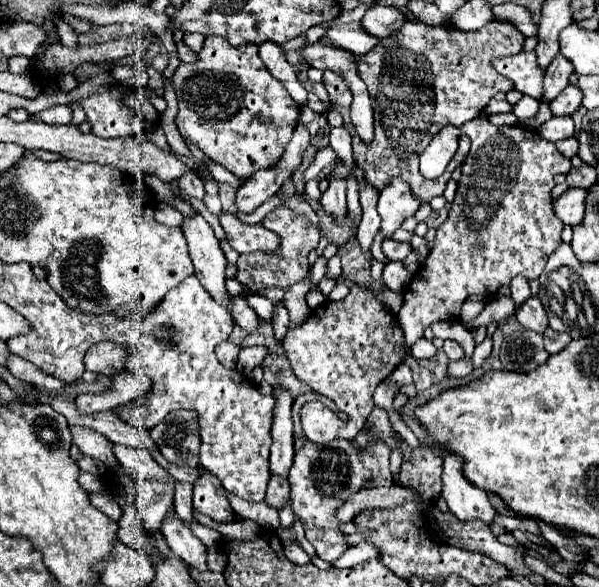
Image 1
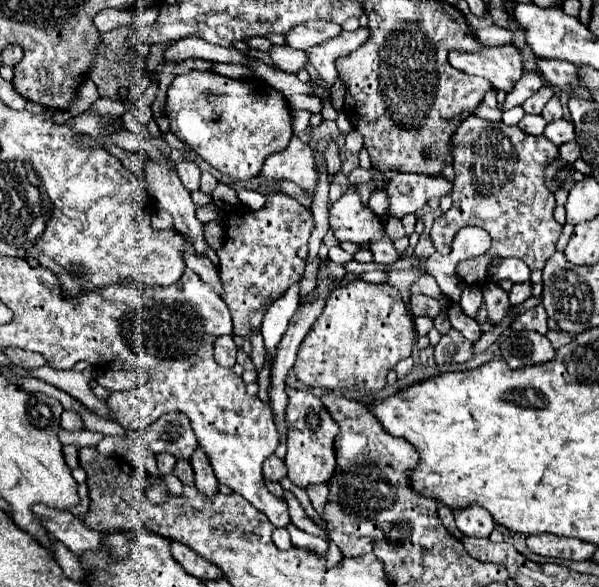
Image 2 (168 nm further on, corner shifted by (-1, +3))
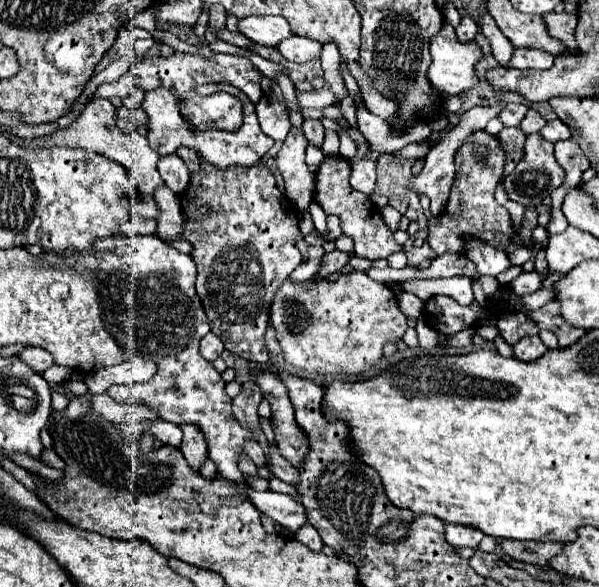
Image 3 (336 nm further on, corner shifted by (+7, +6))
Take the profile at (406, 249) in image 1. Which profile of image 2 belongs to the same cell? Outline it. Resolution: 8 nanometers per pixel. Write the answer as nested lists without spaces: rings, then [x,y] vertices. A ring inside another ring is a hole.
[[[349,188],[331,206],[331,230],[335,232],[339,242],[369,242],[375,262],[393,264],[399,254],[395,246],[385,238],[385,230],[378,219],[375,213],[361,202],[353,188]]]

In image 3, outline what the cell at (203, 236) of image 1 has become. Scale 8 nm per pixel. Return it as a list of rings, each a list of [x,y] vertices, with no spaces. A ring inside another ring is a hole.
[[[95,99],[95,101],[89,101],[85,105],[85,109],[81,111],[81,115],[67,127],[63,129],[57,129],[53,131],[51,135],[45,135],[45,137],[35,137],[35,139],[21,139],[21,137],[11,137],[11,141],[15,145],[21,145],[25,149],[37,149],[37,147],[43,147],[43,149],[51,149],[51,147],[79,147],[79,149],[87,149],[87,151],[95,151],[99,155],[105,155],[107,159],[123,165],[131,177],[131,181],[137,185],[137,189],[141,193],[147,193],[147,195],[153,195],[153,191],[163,185],[163,179],[159,177],[159,171],[157,171],[157,161],[159,161],[159,153],[155,153],[149,145],[147,145],[147,139],[143,135],[137,135],[137,133],[125,133],[117,127],[115,123],[115,107],[109,103],[109,101],[103,101],[103,99]]]

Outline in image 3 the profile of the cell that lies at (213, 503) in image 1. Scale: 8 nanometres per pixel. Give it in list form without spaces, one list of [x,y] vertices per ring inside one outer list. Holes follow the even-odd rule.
[[[183,423],[181,431],[183,431],[183,441],[181,441],[179,449],[183,451],[183,455],[191,463],[191,467],[195,467],[195,471],[199,471],[201,463],[207,459],[207,441],[205,441],[201,429],[193,423]]]

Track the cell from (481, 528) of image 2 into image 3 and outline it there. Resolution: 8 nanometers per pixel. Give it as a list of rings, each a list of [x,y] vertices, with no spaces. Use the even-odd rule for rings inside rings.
[[[445,525],[445,539],[451,547],[471,547],[477,549],[479,541],[483,539],[483,533],[477,529],[463,529],[463,525]]]

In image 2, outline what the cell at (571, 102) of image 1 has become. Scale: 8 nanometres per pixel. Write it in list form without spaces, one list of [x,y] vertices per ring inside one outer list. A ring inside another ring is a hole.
[[[553,96],[553,98],[547,102],[547,106],[543,108],[541,116],[543,116],[547,122],[553,122],[555,118],[563,118],[563,106],[561,106],[559,96]]]

